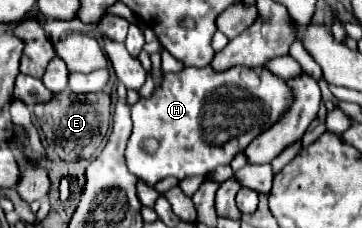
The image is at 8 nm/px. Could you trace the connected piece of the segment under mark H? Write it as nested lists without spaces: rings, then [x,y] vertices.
[[[208,65],[166,73],[162,87],[152,97],[132,105],[134,129],[126,147],[128,171],[146,185],[154,185],[164,177],[208,177],[218,165],[230,165],[236,153],[278,123],[292,103],[294,95],[288,83],[266,67],[236,67],[216,73]]]

